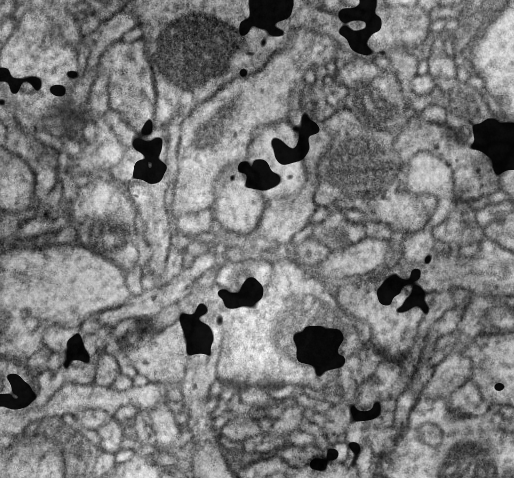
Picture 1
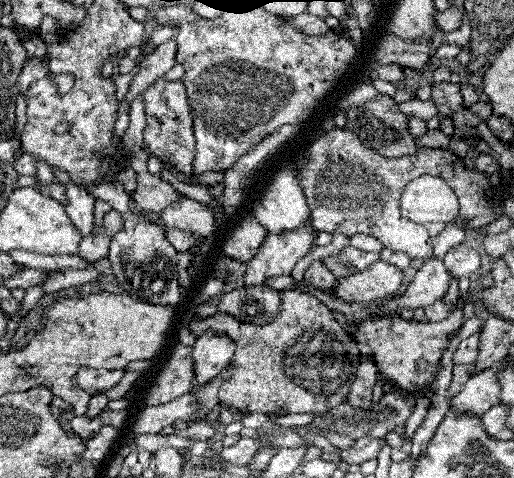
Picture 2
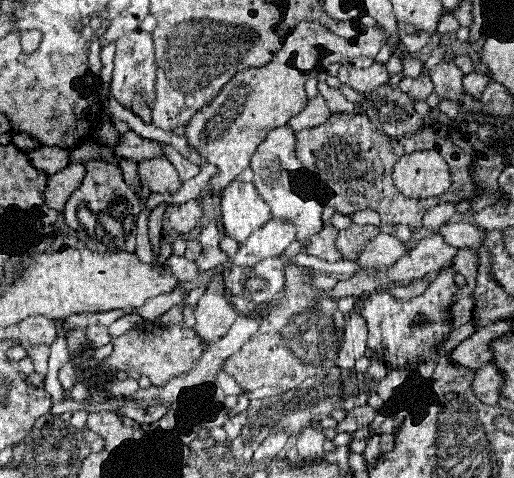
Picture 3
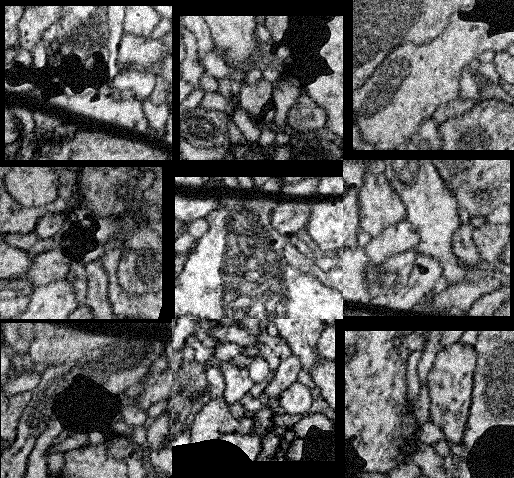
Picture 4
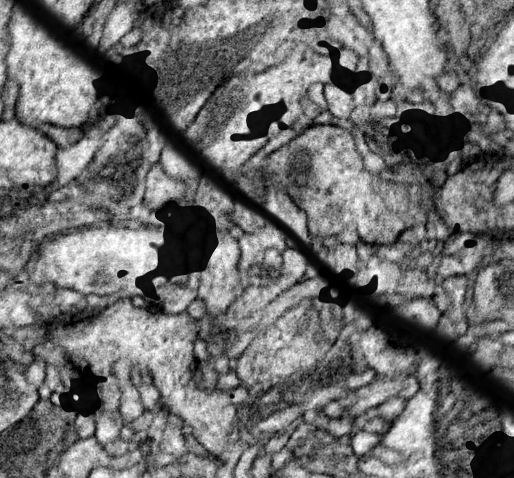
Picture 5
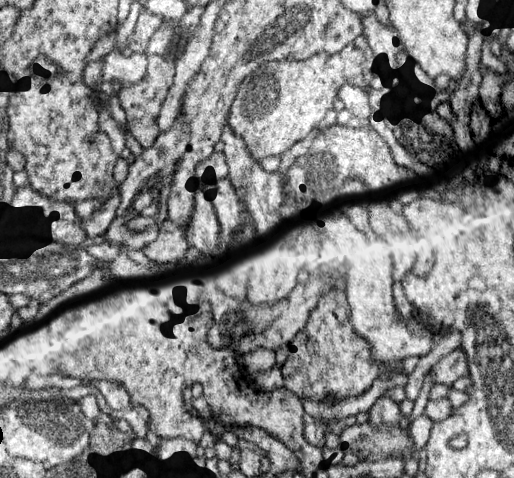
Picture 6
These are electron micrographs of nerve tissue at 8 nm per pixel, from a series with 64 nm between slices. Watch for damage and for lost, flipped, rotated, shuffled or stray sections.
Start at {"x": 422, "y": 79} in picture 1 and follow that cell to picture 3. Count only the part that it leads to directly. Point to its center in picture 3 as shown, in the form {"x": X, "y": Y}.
{"x": 420, "y": 89}

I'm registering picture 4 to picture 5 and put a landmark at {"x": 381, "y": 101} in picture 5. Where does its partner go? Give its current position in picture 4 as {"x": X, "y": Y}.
{"x": 207, "y": 95}

